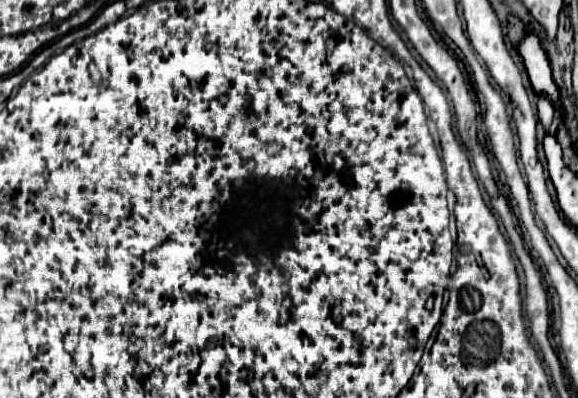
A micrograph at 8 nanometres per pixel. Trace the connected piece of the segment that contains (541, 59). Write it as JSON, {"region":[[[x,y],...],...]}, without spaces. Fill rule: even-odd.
{"region":[[[528,34],[522,40],[522,46],[518,46],[518,52],[524,58],[524,66],[526,66],[526,72],[530,76],[530,82],[532,82],[534,90],[536,92],[538,90],[546,90],[546,94],[550,94],[550,98],[554,98],[554,106],[558,108],[560,106],[558,88],[556,88],[556,84],[552,80],[546,52],[540,46],[540,40],[536,38],[536,34]]]}

